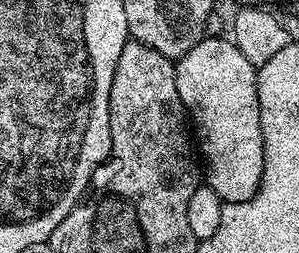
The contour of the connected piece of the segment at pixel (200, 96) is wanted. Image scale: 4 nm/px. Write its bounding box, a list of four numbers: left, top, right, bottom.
[174,36,264,203]

